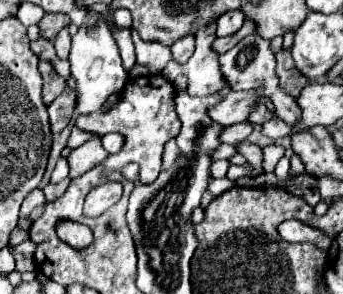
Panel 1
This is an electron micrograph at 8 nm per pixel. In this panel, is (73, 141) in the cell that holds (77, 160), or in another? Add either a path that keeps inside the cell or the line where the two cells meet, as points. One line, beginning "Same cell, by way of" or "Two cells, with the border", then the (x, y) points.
Two cells, with the border (73, 150), (77, 149), (78, 147), (80, 147), (80, 145), (83, 145), (88, 139), (91, 139), (95, 136)

